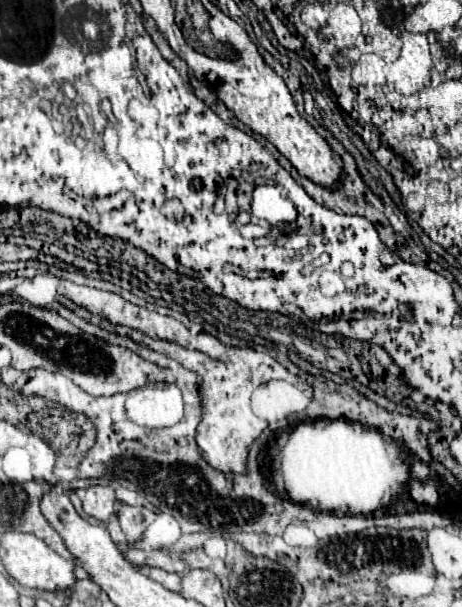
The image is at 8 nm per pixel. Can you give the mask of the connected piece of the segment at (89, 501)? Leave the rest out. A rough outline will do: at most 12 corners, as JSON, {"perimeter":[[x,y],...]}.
{"perimeter":[[89,487],[83,497],[87,515],[109,521],[115,513],[115,491]]}

